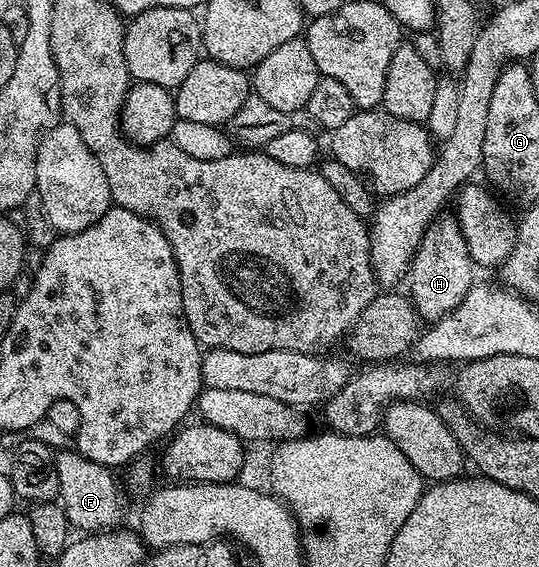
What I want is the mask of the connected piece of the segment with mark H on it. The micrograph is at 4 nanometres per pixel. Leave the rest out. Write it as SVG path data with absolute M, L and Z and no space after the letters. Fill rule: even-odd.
M447 213L437 217L423 233L407 274L407 294L418 316L425 321L436 321L455 309L455 305L459 305L459 301L463 301L463 297L475 285L473 270L475 264L456 218Z

